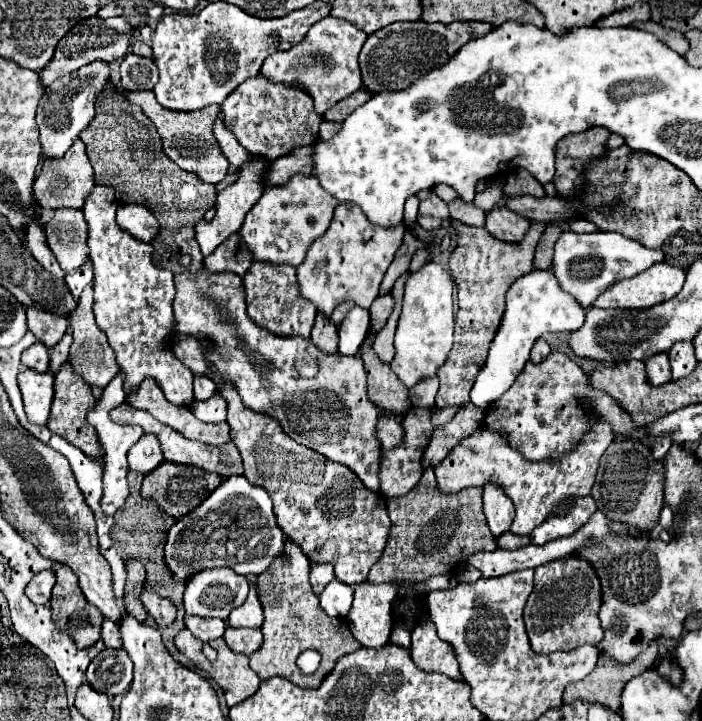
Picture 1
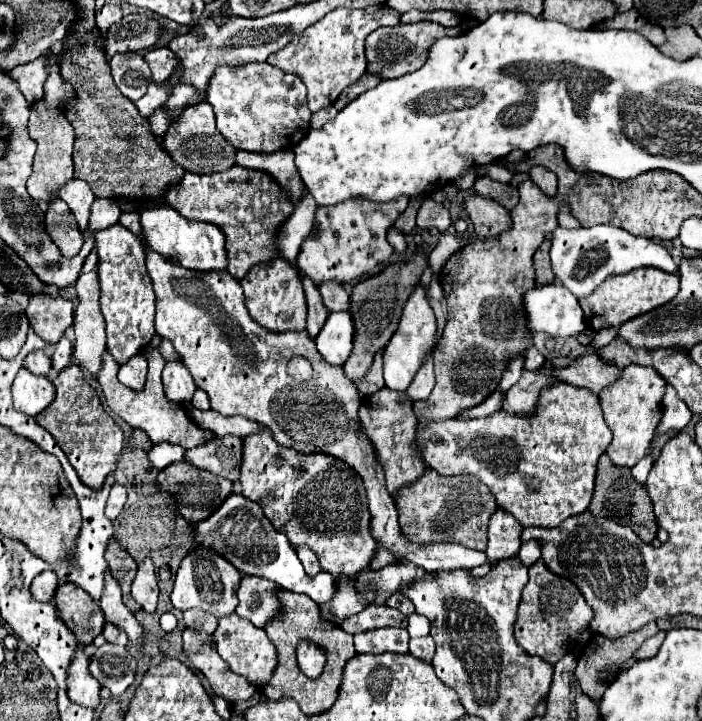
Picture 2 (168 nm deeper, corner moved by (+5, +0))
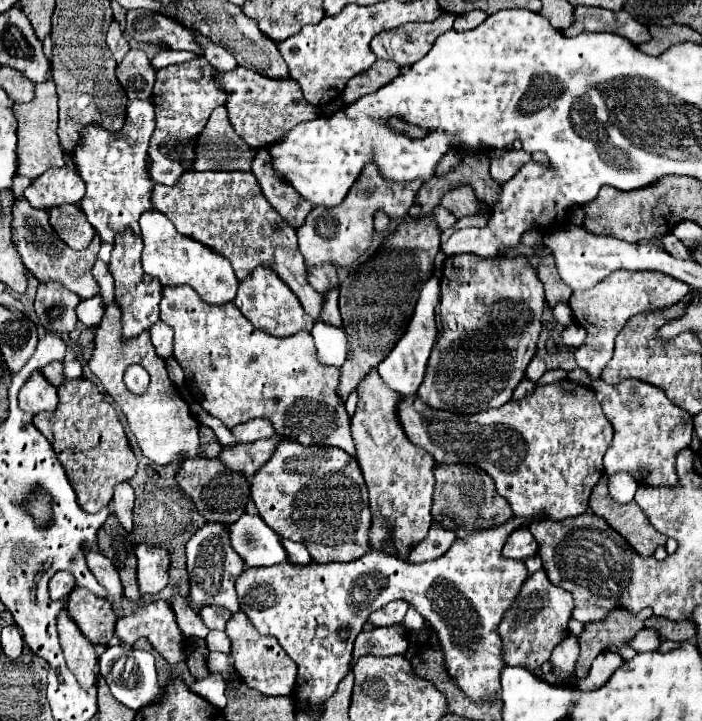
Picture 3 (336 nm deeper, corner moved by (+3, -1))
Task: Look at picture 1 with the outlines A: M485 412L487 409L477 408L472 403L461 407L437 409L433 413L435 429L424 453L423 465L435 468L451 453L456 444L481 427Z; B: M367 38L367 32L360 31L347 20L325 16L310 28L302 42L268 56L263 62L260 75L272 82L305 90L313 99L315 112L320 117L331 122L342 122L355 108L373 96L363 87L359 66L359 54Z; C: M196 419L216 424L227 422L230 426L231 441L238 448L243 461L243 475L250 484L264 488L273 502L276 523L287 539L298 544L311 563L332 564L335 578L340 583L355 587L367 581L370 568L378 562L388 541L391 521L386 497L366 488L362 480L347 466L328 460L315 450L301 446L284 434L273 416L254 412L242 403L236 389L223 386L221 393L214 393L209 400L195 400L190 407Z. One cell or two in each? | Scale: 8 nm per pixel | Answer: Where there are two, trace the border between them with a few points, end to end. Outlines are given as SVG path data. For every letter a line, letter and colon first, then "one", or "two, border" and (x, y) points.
A: two, border (459, 407), (446, 423), (435, 429)
B: two, border (363, 87), (356, 89), (350, 95), (332, 105), (323, 116)
C: two, border (221, 393), (226, 402), (227, 421)

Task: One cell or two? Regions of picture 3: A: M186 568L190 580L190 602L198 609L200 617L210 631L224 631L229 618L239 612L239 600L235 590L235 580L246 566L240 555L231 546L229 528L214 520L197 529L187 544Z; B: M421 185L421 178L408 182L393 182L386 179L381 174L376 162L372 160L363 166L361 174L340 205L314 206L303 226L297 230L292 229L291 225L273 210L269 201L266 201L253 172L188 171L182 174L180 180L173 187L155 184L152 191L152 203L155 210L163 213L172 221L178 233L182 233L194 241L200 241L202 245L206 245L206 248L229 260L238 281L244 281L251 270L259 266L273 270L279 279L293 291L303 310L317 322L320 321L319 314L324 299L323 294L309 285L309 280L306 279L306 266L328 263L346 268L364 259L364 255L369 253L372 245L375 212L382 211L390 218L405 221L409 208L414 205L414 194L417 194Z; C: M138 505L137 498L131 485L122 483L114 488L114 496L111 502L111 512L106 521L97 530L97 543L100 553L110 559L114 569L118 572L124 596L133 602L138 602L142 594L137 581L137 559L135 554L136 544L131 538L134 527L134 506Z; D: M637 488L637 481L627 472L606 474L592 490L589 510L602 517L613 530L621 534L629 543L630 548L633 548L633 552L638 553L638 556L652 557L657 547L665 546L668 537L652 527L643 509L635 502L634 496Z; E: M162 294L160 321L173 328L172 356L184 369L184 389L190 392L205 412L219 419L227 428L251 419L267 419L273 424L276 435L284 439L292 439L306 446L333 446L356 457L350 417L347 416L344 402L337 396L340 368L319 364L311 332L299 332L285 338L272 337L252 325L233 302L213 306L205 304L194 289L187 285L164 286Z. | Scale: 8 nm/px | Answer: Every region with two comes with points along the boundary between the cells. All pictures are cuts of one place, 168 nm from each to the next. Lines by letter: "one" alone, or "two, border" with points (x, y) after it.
A: two, border (198, 607), (207, 604), (219, 604), (225, 606), (232, 613)
B: two, border (296, 230), (297, 248), (306, 265)
C: two, border (111, 510), (120, 524), (130, 533)
D: two, border (605, 475), (605, 487), (613, 499), (621, 503), (633, 500)
E: one

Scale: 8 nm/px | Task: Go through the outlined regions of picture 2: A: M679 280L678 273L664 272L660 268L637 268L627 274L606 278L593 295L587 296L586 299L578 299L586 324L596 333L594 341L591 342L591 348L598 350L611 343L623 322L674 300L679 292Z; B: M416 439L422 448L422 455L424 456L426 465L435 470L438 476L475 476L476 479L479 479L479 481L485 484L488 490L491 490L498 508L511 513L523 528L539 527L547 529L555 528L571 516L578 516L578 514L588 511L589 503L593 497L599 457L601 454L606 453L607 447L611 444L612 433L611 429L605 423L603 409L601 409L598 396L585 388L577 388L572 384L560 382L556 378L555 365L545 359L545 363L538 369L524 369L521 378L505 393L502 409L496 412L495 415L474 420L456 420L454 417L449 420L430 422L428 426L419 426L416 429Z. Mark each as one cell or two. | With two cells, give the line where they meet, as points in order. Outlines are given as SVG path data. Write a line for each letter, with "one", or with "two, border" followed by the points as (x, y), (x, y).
A: one
B: two, border (559, 382), (547, 386), (538, 395), (536, 410), (532, 416), (508, 414), (501, 409)

